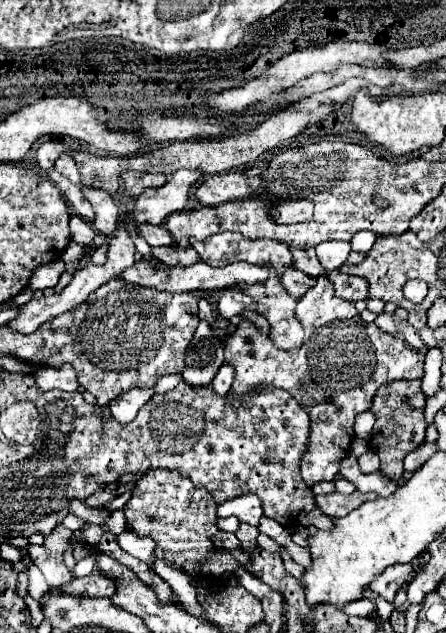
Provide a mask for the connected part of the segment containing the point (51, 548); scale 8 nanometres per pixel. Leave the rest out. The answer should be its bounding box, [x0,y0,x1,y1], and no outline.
[29,524,75,590]

